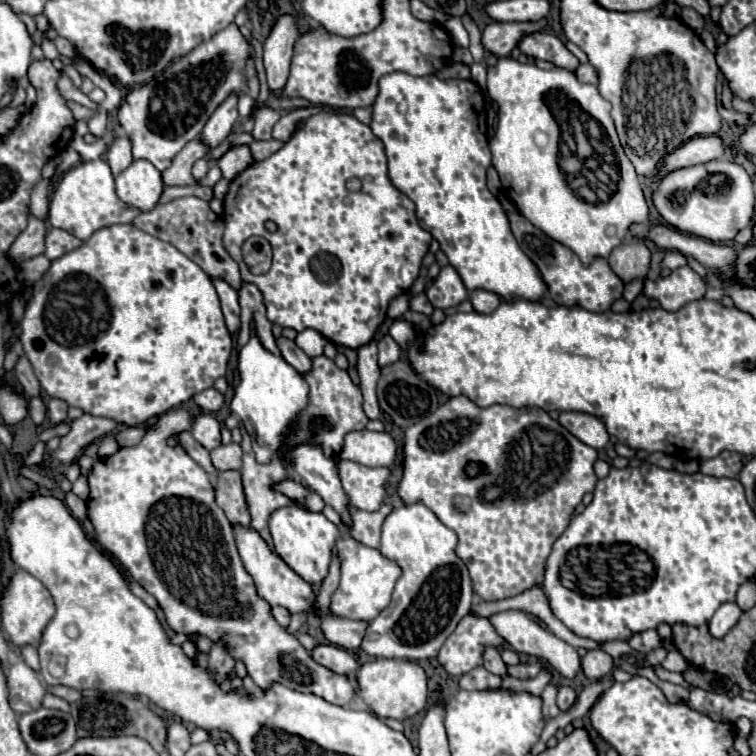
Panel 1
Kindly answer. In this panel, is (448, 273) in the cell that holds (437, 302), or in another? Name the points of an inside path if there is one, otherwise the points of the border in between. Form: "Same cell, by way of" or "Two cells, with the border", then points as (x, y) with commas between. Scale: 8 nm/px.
Same cell, by way of (444, 302)

